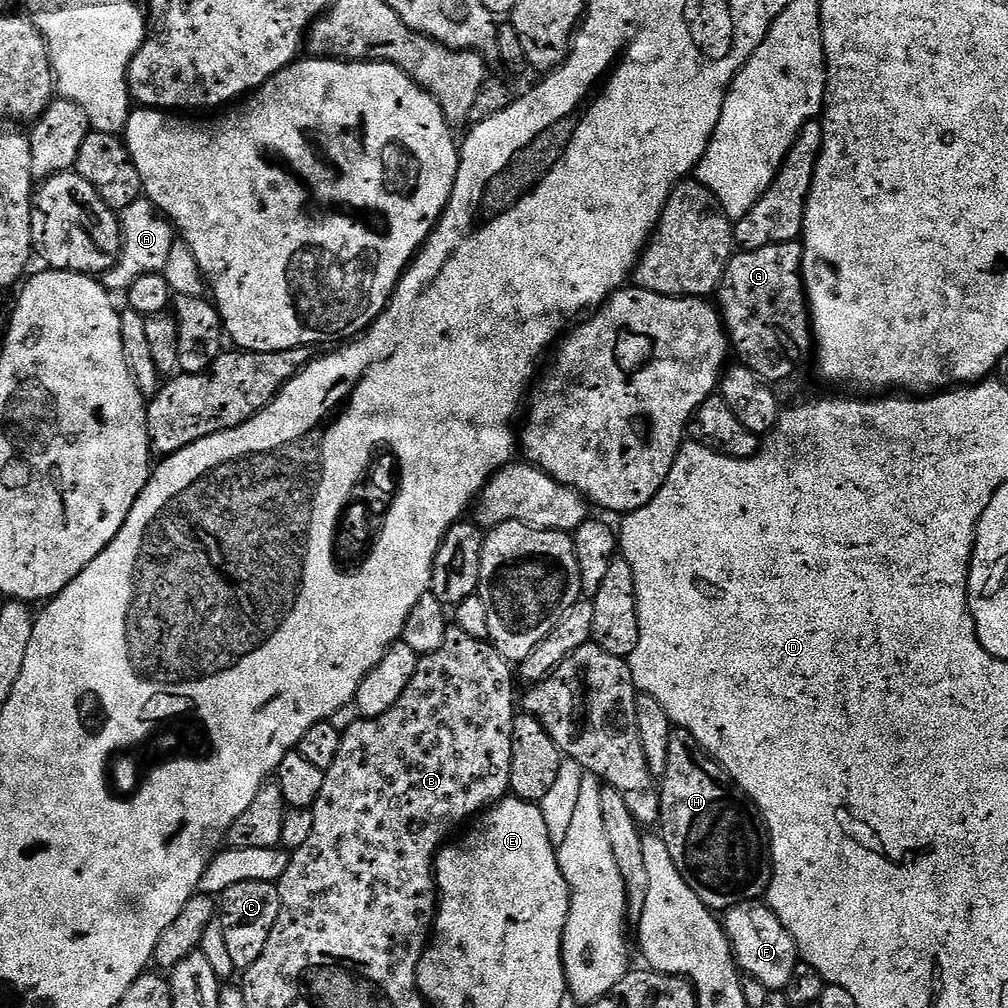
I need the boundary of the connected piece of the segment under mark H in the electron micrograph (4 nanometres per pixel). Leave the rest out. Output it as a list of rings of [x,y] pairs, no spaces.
[[[683,730],[670,738],[668,761],[659,790],[659,823],[664,824],[662,835],[666,846],[670,846],[674,866],[678,866],[690,890],[694,890],[705,906],[713,910],[727,910],[735,904],[760,900],[772,881],[772,849],[764,817],[760,815],[759,808],[733,784],[728,771]]]

